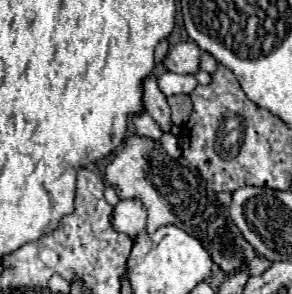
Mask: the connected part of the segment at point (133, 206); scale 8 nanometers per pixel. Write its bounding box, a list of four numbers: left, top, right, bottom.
[114,199,146,237]

